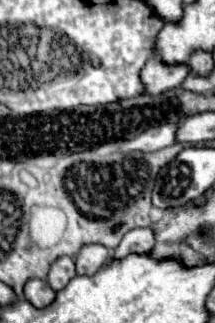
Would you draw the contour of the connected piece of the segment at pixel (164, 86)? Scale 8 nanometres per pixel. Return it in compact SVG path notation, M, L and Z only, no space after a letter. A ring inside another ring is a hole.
M153 57L143 67L141 81L145 83L149 95L159 95L163 91L169 91L169 89L179 87L187 75L189 75L189 65L187 63L167 65L159 57Z

